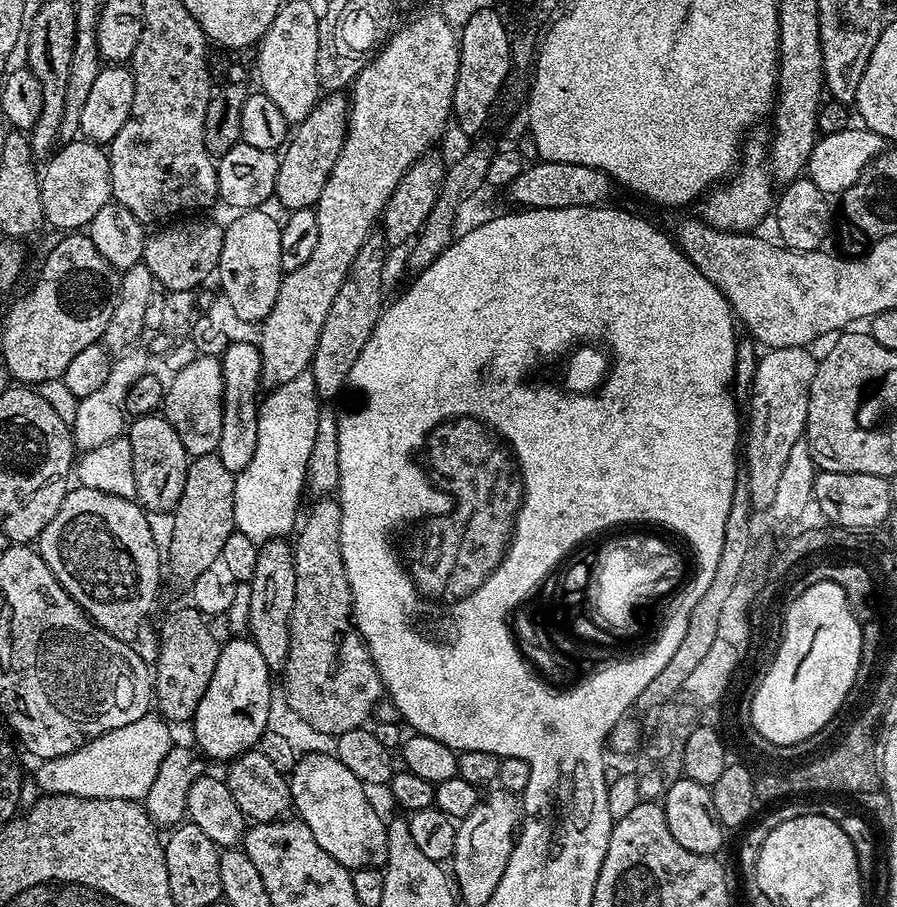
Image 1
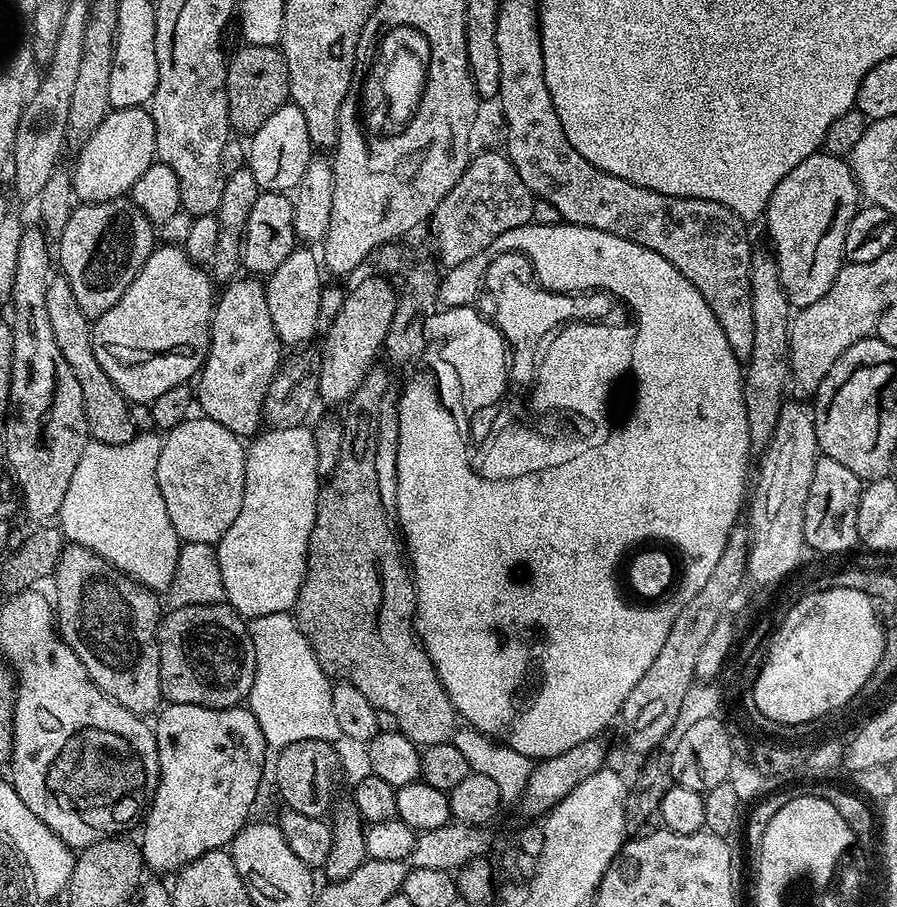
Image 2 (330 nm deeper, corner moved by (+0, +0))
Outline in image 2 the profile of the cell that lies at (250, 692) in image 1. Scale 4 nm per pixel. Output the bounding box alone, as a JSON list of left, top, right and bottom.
[138,703,269,874]

